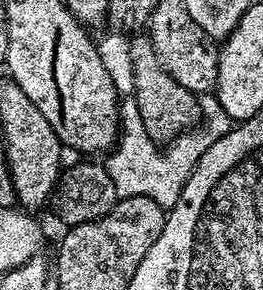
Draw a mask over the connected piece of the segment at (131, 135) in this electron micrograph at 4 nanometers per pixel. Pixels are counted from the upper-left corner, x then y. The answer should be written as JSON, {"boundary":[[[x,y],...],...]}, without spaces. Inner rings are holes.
{"boundary":[[[203,93],[199,97],[199,109],[203,118],[201,124],[179,134],[165,147],[167,150],[163,153],[159,143],[152,141],[145,131],[134,100],[128,98],[121,103],[118,140],[104,164],[112,177],[112,184],[115,185],[119,198],[146,196],[160,204],[162,209],[169,210],[174,206],[188,176],[198,166],[200,156],[234,127],[233,119],[221,107],[215,93]]]}

